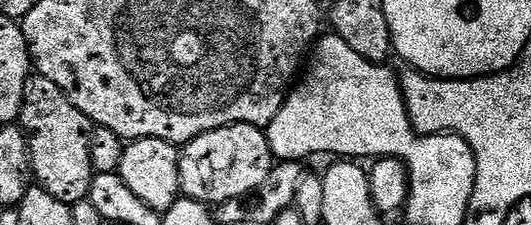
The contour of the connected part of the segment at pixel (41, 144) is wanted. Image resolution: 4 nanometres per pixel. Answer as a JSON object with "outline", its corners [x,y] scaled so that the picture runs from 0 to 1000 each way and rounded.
{"outline":[[[60,333],[51,356],[43,484],[36,502],[34,542],[43,573],[47,618],[55,636],[58,693],[58,778],[72,836],[92,849],[100,884],[115,884],[115,902],[137,916],[164,884],[168,831],[175,813],[181,764],[168,707],[168,636],[171,631],[171,533],[107,387],[107,369],[92,351]]]}

